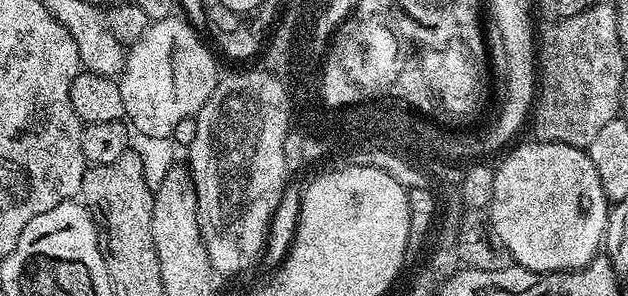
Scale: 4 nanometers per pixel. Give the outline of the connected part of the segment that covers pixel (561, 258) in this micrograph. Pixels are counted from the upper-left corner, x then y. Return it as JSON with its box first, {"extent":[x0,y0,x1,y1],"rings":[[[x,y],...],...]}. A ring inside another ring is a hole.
{"extent":[488,140,610,273],"rings":[[[531,140],[531,145],[518,145],[494,169],[494,185],[488,204],[488,224],[502,248],[510,252],[511,258],[521,268],[531,269],[537,273],[563,273],[566,269],[582,269],[592,258],[599,256],[606,236],[606,220],[610,214],[610,205],[604,195],[604,187],[600,177],[596,175],[596,167],[592,167],[592,159],[586,149],[577,149],[571,145],[557,145],[555,141]]]}

